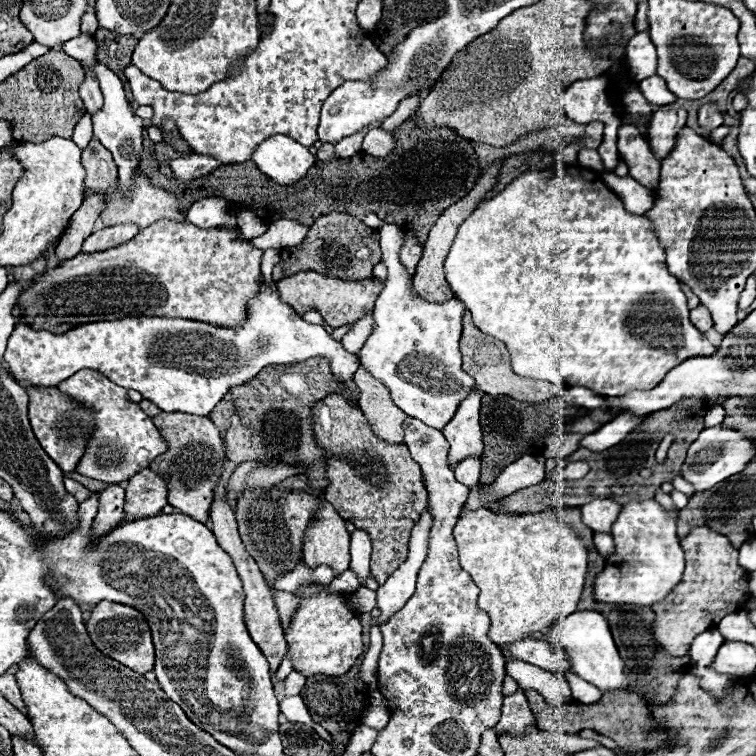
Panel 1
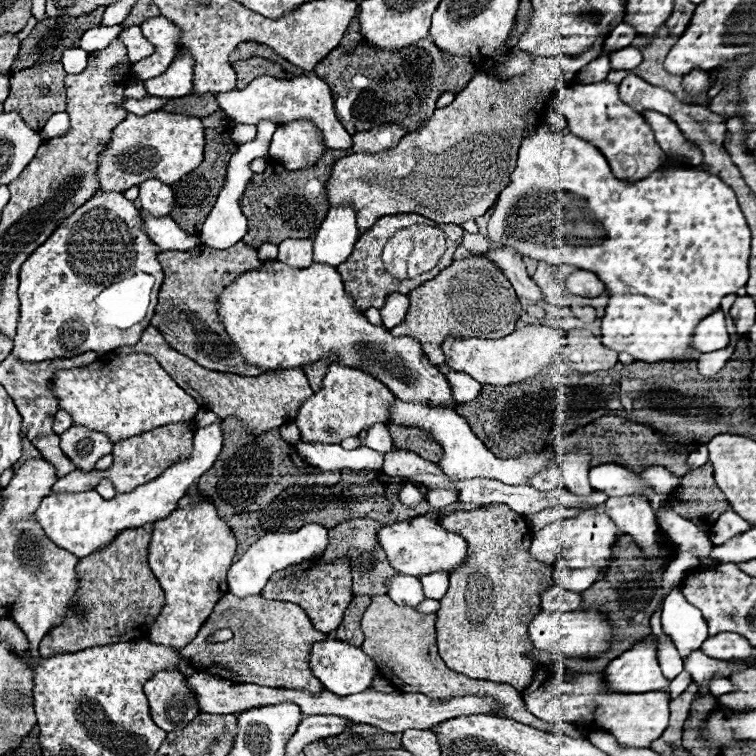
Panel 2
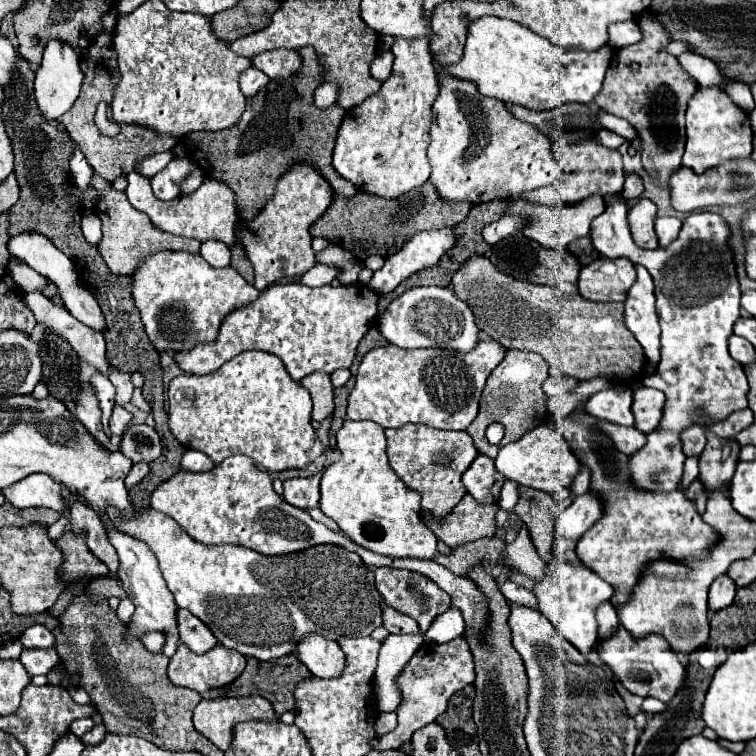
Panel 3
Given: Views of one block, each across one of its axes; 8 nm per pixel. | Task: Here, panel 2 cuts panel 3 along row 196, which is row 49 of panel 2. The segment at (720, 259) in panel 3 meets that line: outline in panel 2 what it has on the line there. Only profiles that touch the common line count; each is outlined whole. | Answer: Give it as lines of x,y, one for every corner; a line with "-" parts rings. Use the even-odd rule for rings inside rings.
618,24
606,38
604,42
604,50
606,52
616,52
616,50
622,50
622,48
628,48
632,44
632,40
636,38
636,32
634,28
628,24

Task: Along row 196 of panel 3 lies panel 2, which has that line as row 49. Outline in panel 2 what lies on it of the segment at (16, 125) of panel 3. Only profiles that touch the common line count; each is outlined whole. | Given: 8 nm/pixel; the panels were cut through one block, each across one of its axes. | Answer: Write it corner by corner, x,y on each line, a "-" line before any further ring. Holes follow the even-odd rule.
96,8
90,14
72,18
72,16
60,16
60,18
46,18
42,22
36,24
36,28
28,34
28,38
20,44
20,52
12,64
12,72
18,70
26,70
32,68
36,64
44,64
44,62
56,62
62,58
62,52
66,48
78,48
80,46
80,38
86,30
90,28
98,28
100,26
100,18
104,16
104,8

